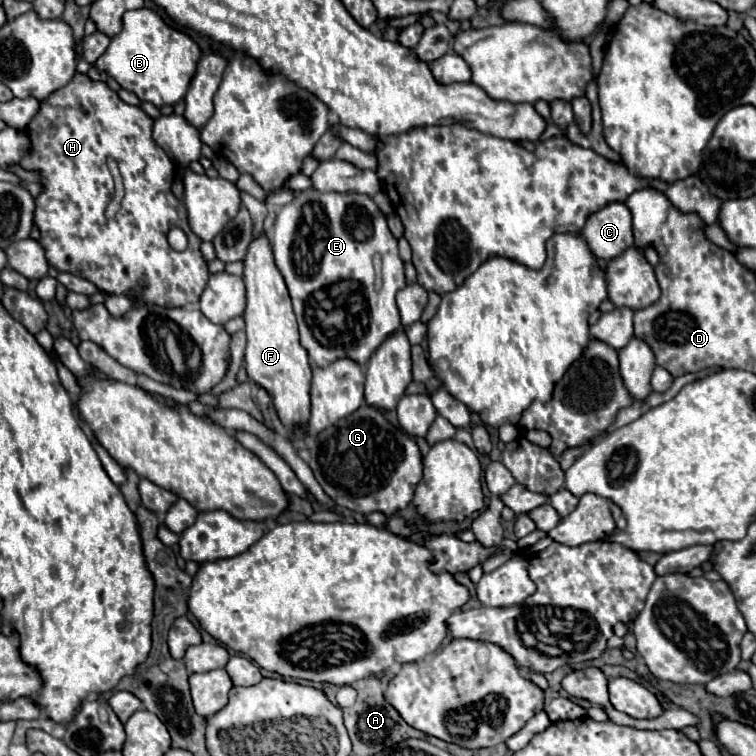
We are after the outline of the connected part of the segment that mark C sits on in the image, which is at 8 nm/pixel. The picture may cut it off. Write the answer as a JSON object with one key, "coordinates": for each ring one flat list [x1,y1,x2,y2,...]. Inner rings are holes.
{"coordinates":[[609,202,589,214,581,236,597,258,613,260,633,246,631,212,623,202]]}

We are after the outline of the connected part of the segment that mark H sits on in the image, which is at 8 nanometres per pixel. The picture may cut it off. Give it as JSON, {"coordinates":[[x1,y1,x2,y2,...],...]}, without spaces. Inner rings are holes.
{"coordinates":[[77,74,67,86,41,100,41,108,25,132,31,140,31,150,21,158,19,166,39,174,41,192,35,198,35,226,41,232,39,244,45,250,49,266,93,282,103,294,131,296,133,288,141,288,141,294,133,296,133,306,157,304,163,308,183,308,199,302,209,280,207,262,199,250,201,238,189,228,185,206,171,192,177,168,153,140,153,118,145,110,125,104,105,82],[107,156,117,160,125,188,121,208,111,218,105,210,115,198,115,180,107,168],[175,226,185,230,189,238,189,246,183,252,175,252,171,246,167,248,167,232]]}

